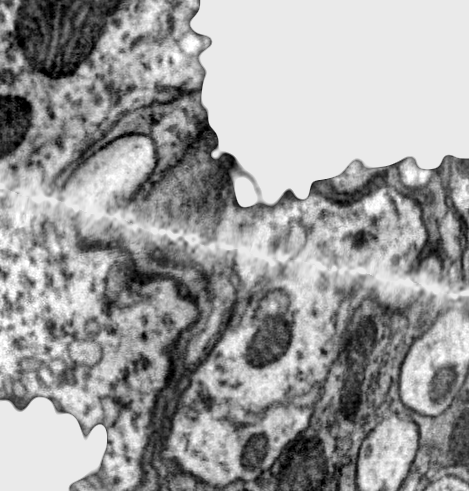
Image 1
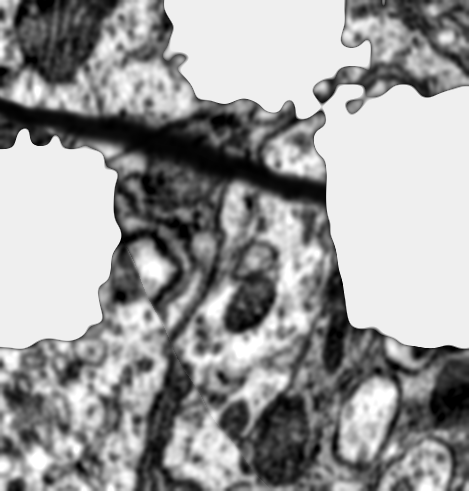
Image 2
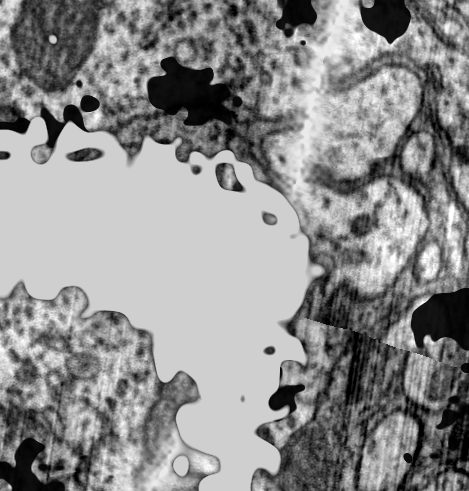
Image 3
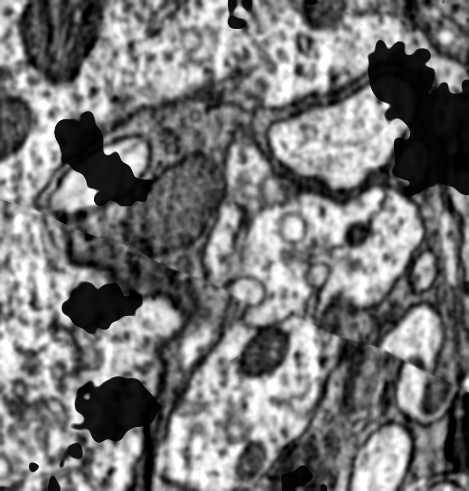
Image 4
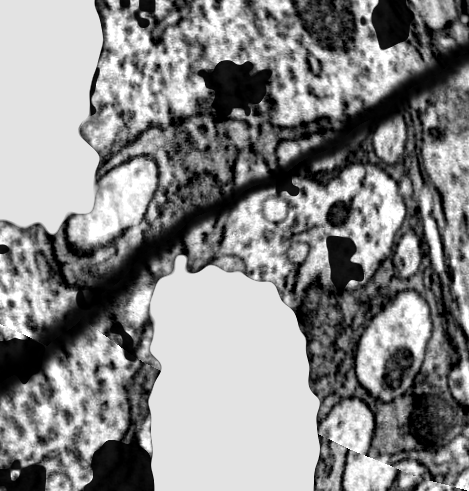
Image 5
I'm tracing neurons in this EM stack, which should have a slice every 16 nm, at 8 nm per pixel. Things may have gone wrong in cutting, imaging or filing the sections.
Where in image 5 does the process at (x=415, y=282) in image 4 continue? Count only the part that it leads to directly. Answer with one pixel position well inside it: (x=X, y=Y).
(x=409, y=255)

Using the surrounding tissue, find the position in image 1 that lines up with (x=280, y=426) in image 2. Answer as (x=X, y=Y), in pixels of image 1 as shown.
(x=298, y=463)

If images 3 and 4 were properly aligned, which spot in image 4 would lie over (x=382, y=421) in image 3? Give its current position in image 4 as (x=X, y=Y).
(x=376, y=432)

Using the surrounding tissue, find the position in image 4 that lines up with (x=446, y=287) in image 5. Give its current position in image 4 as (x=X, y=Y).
(x=458, y=299)

